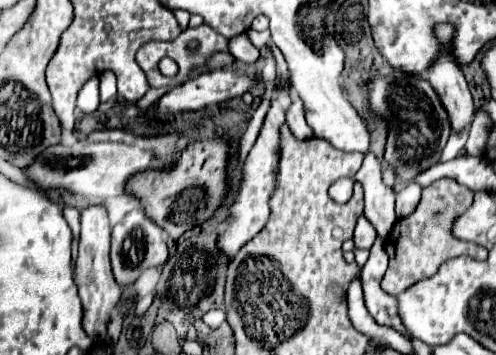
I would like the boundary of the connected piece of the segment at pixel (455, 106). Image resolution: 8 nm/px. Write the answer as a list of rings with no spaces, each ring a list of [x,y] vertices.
[[[444,47],[444,51],[436,57],[436,65],[428,69],[426,79],[438,91],[448,111],[452,131],[468,127],[474,119],[474,103],[472,103],[472,95],[466,85],[462,67],[460,63],[456,63],[448,47]]]

